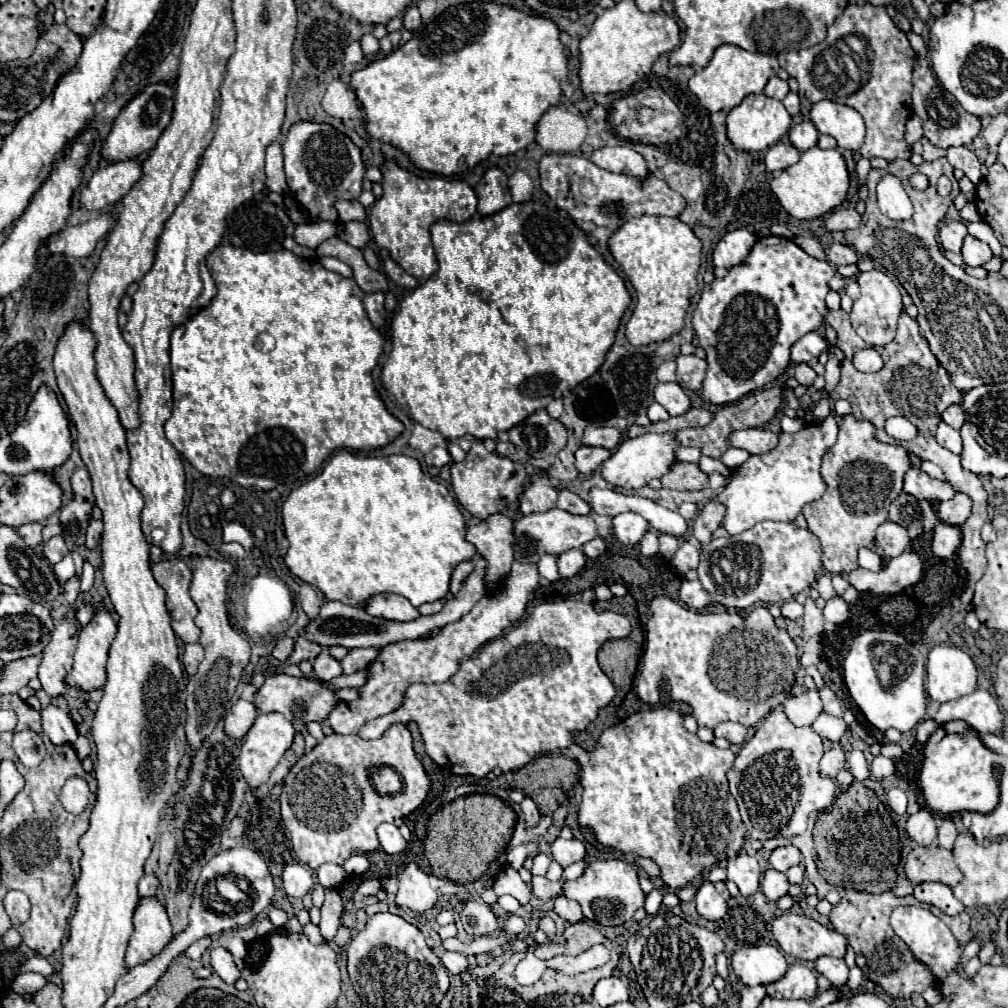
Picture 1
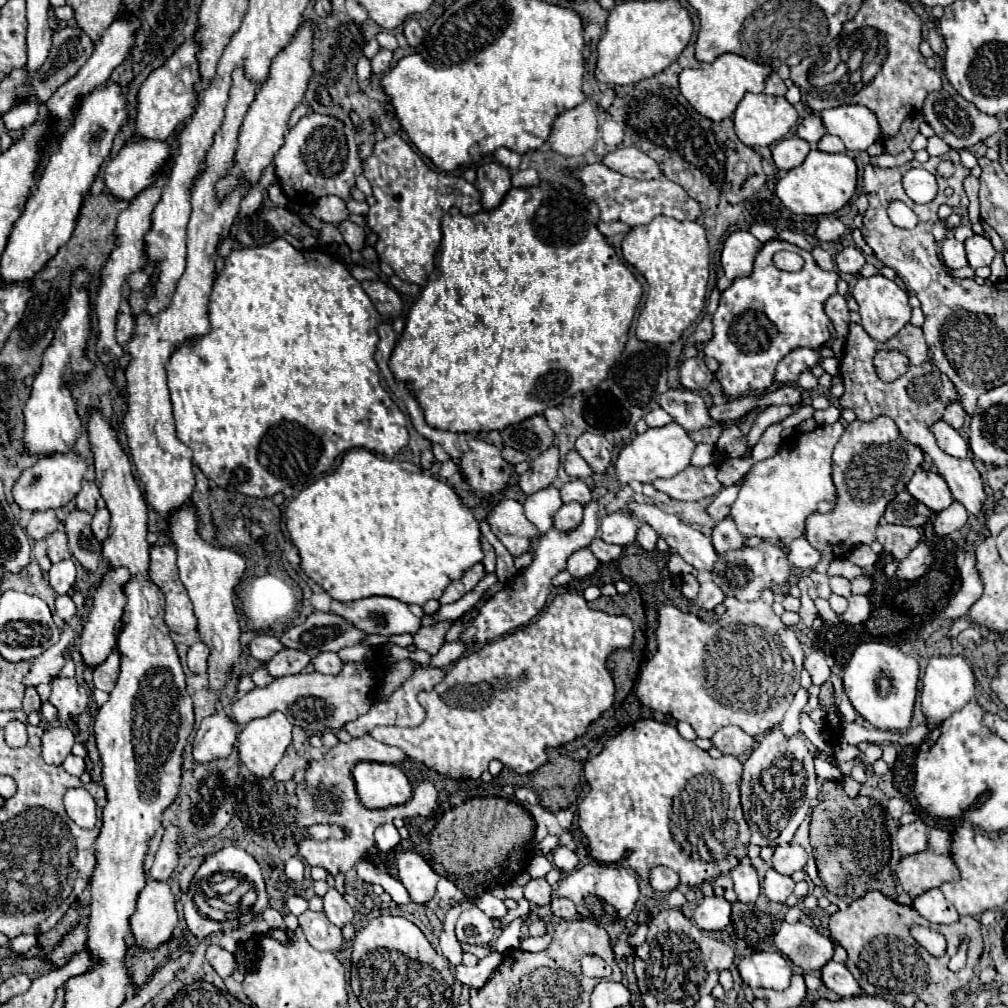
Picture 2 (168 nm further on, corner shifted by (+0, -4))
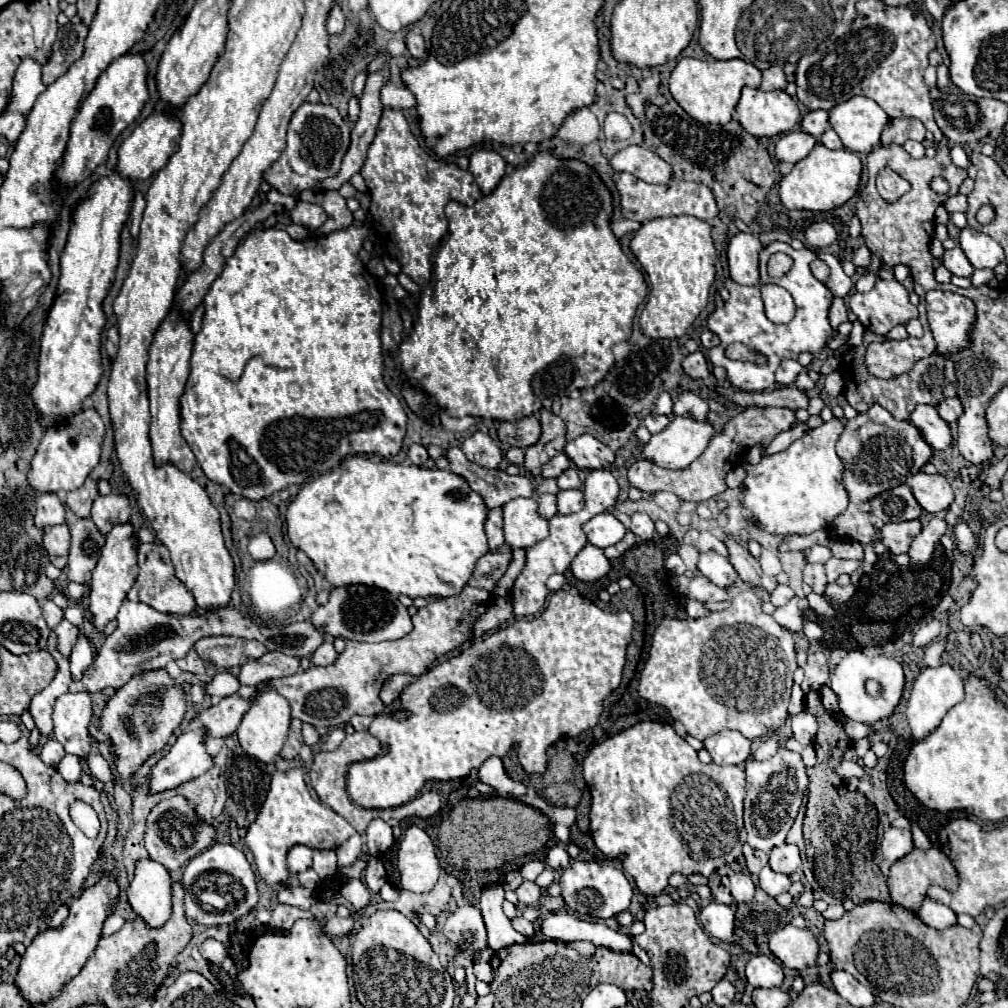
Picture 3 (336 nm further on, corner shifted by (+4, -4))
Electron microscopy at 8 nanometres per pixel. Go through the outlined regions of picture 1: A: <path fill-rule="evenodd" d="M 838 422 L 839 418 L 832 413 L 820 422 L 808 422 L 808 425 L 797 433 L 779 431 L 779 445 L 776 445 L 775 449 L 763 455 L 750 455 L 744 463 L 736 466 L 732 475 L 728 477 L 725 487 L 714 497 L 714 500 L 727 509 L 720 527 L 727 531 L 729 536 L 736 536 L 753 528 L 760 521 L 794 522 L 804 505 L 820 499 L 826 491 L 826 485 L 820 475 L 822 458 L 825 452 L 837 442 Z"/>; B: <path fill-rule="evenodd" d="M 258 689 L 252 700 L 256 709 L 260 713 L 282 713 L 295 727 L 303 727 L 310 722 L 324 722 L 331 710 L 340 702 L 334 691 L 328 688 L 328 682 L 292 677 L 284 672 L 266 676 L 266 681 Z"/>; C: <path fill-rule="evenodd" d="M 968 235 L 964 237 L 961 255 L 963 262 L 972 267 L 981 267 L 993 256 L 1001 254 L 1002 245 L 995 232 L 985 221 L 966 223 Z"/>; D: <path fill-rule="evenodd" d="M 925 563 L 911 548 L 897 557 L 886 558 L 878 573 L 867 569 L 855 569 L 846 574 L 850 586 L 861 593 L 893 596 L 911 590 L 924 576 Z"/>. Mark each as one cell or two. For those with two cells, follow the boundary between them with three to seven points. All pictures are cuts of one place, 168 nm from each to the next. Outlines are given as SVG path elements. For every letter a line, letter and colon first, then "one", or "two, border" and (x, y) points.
A: one
B: one
C: two, border (968, 234), (970, 233), (982, 240), (994, 255)
D: one

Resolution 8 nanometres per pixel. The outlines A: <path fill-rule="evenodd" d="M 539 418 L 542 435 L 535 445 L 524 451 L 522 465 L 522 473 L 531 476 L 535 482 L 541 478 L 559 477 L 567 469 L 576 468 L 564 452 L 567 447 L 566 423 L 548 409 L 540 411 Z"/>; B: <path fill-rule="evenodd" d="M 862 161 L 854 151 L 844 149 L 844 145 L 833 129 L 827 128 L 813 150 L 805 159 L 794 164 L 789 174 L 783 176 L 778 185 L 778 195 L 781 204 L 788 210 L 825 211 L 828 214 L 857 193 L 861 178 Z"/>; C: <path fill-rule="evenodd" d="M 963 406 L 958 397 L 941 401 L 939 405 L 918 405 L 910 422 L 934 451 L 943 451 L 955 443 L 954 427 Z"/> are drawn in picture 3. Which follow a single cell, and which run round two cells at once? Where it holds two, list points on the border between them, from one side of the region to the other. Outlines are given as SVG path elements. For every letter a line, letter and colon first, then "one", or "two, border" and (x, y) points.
A: two, border (563, 452), (553, 456), (542, 467), (540, 473), (542, 477)
B: two, border (818, 142), (831, 149), (843, 148)
C: two, border (936, 406), (937, 413), (953, 427)

